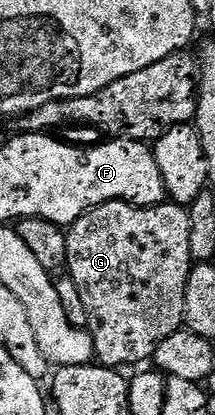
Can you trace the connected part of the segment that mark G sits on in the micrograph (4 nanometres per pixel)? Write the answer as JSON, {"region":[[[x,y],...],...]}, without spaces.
{"region":[[[110,201],[91,209],[66,230],[66,272],[73,279],[85,303],[87,329],[95,344],[98,364],[112,367],[135,365],[154,358],[157,347],[169,335],[184,328],[185,283],[189,283],[192,259],[189,251],[189,215],[184,206],[130,205],[127,201]]]}

